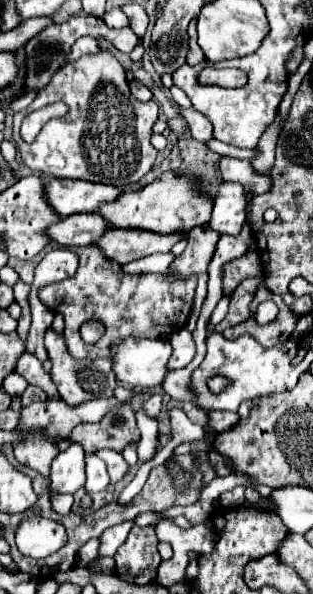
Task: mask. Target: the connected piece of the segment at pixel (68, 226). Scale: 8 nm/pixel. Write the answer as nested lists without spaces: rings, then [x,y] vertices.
[[[79,213],[79,215],[69,215],[59,219],[57,223],[49,225],[45,229],[45,235],[63,245],[93,245],[97,235],[107,231],[107,223],[103,223],[103,217],[97,213]]]

